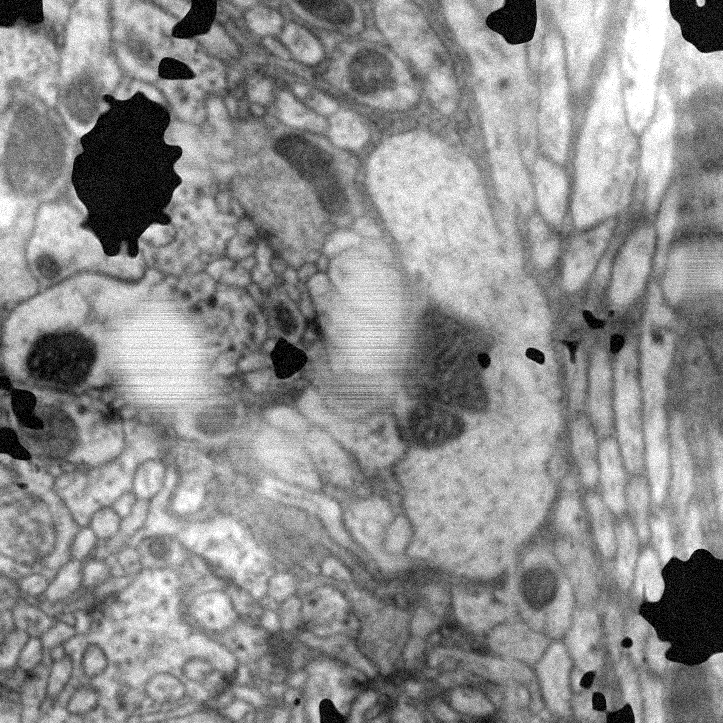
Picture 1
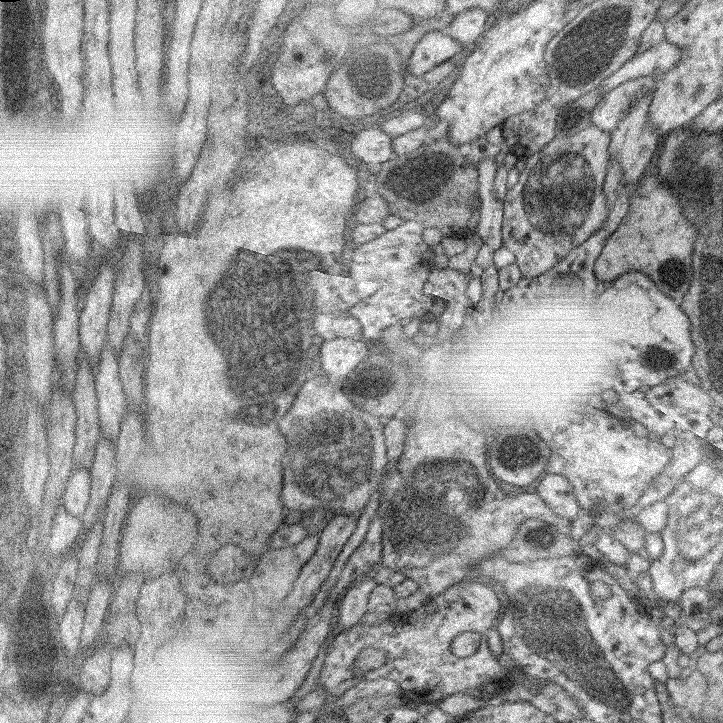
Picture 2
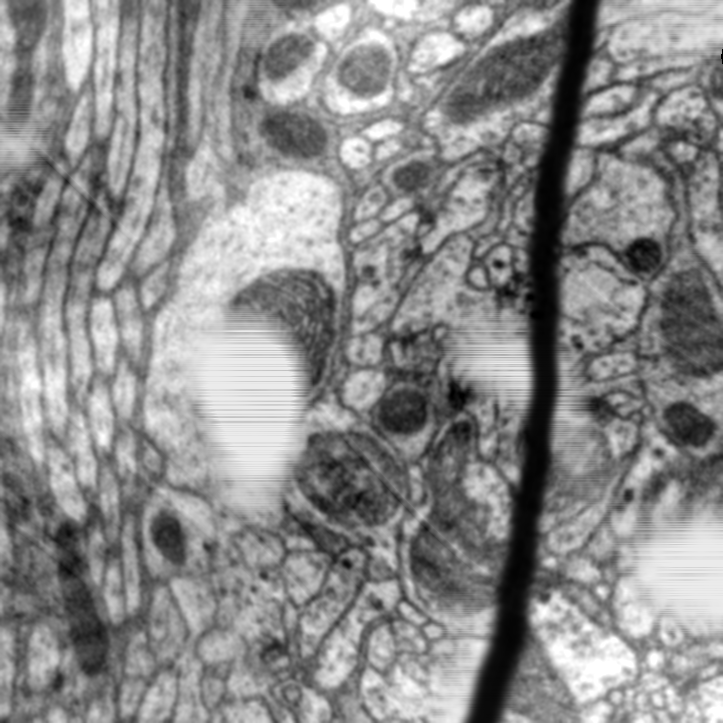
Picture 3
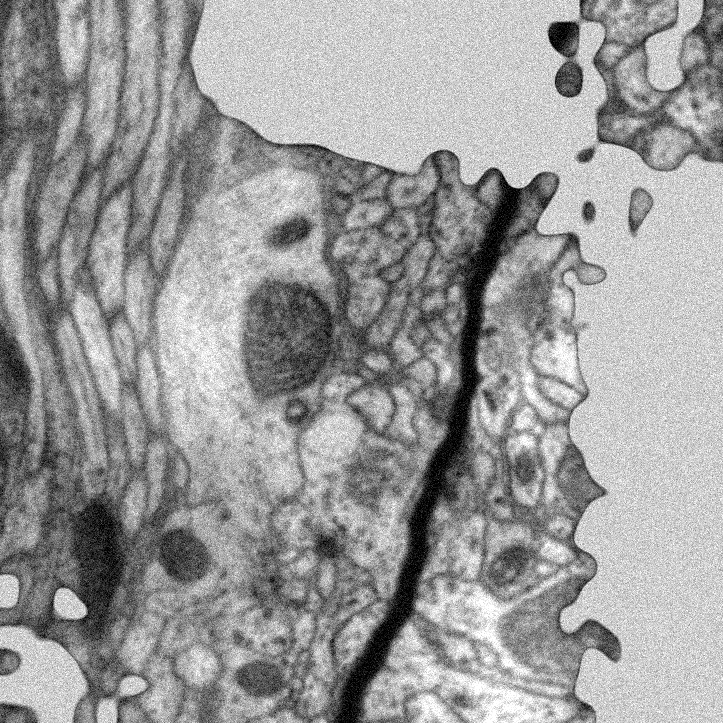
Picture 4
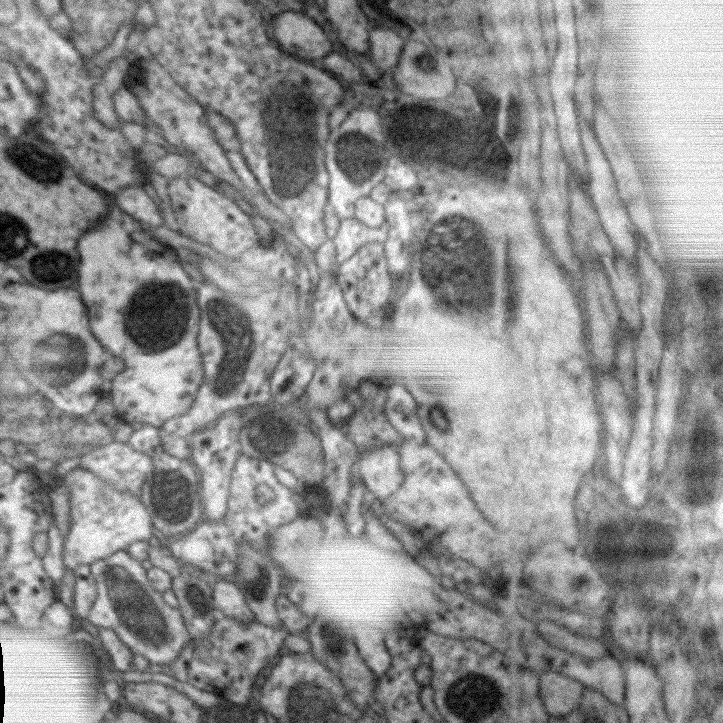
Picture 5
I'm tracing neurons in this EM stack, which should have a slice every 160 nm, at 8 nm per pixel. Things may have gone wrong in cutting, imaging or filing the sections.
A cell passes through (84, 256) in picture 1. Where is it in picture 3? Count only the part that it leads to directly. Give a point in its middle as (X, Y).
(626, 210)

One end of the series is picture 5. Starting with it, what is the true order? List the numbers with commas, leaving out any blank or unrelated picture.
5, 4, 3, 2, 1

